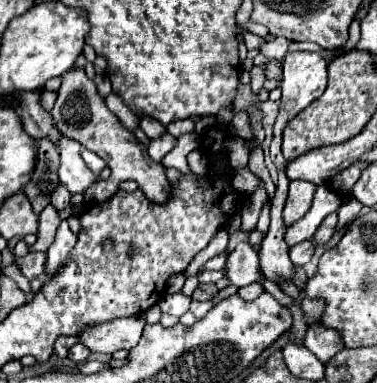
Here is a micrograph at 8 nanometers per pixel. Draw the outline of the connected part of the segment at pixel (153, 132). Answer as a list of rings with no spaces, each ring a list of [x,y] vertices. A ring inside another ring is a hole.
[[[139,118],[139,126],[149,138],[157,138],[165,132],[165,126],[161,122],[155,122],[153,118]]]

